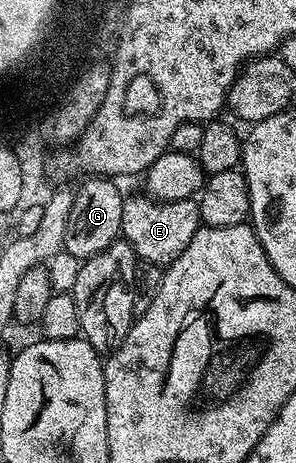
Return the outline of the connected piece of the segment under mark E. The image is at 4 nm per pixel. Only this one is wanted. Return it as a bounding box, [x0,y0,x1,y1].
[121,193,203,265]

